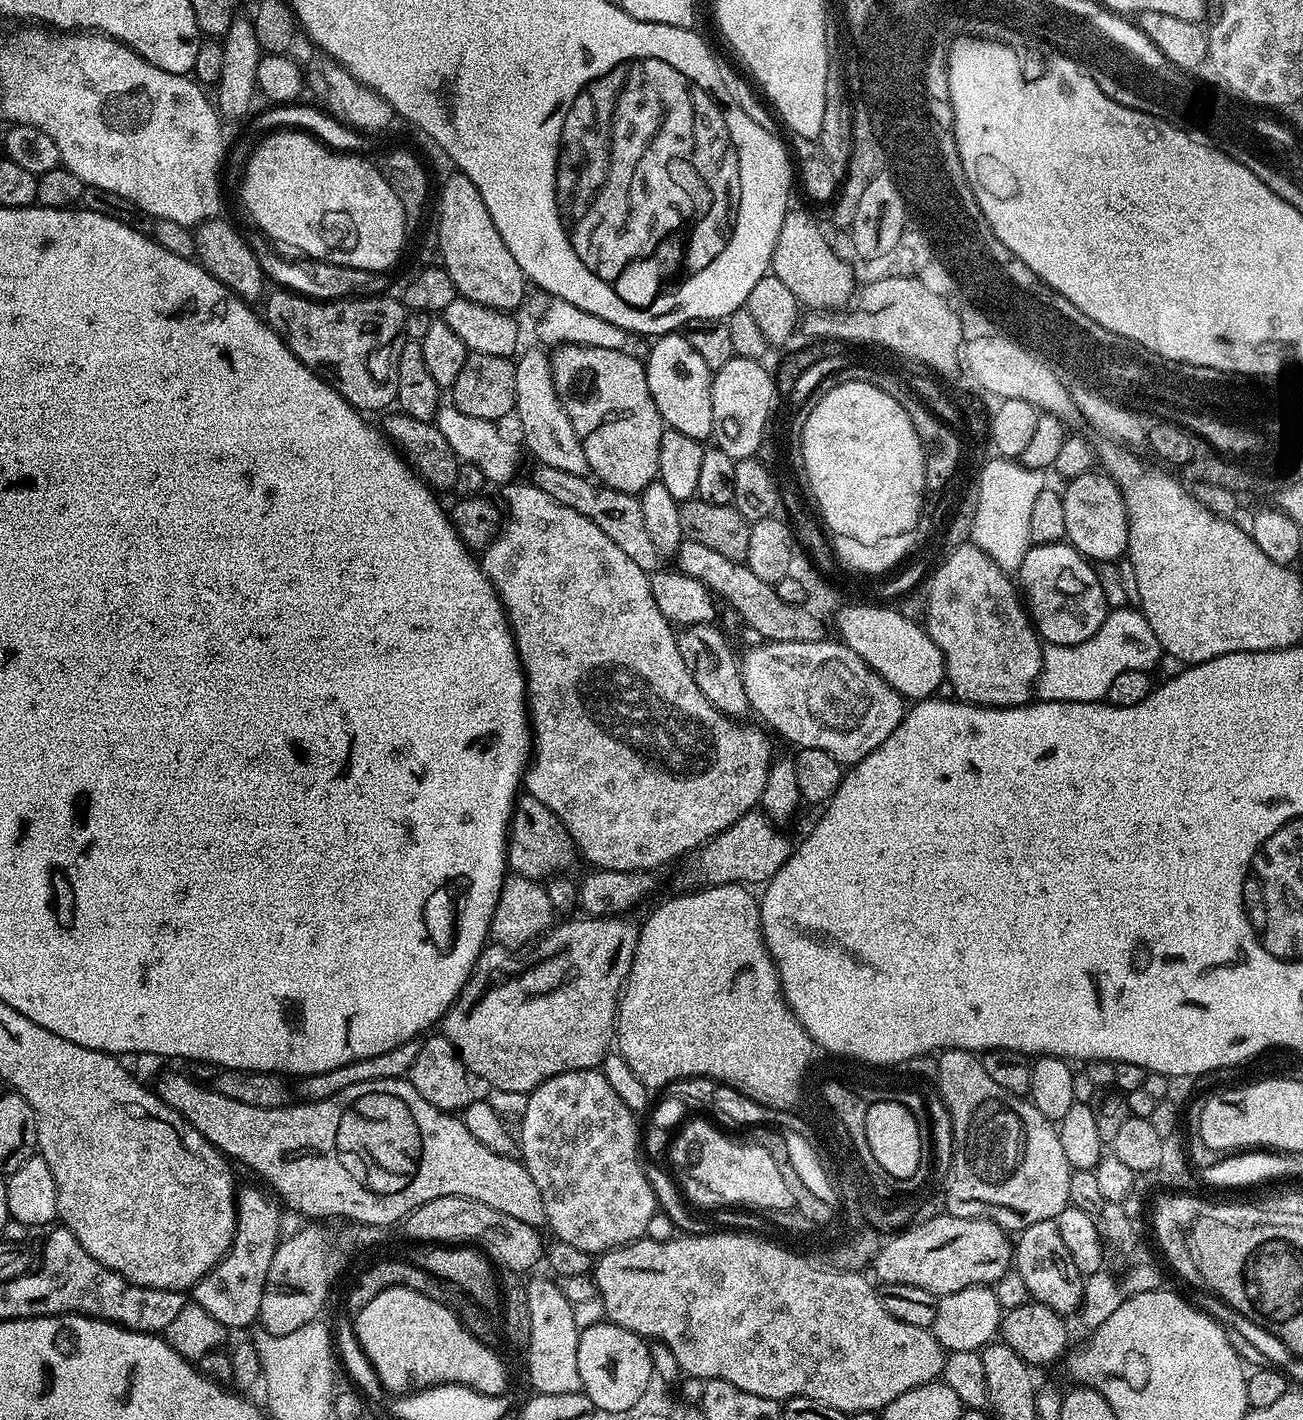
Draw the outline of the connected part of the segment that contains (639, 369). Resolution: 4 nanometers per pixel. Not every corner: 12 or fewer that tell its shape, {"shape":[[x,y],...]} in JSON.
{"shape":[[559,345],[556,393],[603,487],[639,497],[666,427],[628,350]]}

